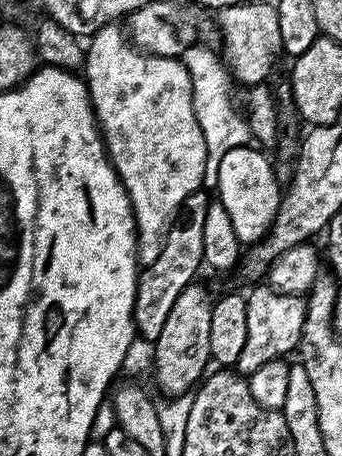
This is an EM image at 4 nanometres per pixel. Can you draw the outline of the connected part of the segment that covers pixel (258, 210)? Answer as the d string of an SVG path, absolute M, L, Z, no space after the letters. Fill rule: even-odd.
M252 147L227 150L218 166L218 180L214 189L226 214L230 214L234 234L238 234L240 243L244 246L264 239L282 199L282 184L276 181L276 172L272 169L271 162L259 152L259 147Z

